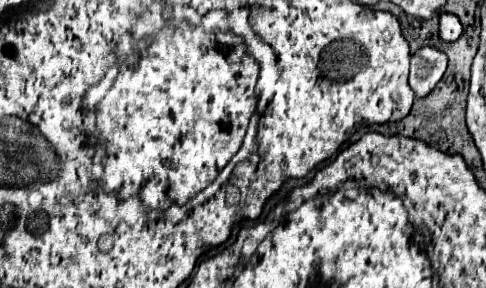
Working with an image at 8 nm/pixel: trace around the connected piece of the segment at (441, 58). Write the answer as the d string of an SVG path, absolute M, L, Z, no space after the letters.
M424 46L412 54L410 86L416 96L426 96L440 82L448 66L448 58L434 46Z

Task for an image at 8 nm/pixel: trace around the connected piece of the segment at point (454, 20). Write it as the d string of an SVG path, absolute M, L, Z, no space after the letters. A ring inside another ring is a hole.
M450 12L440 14L440 40L454 42L462 36L462 32L464 32L464 26L456 14L450 14Z

